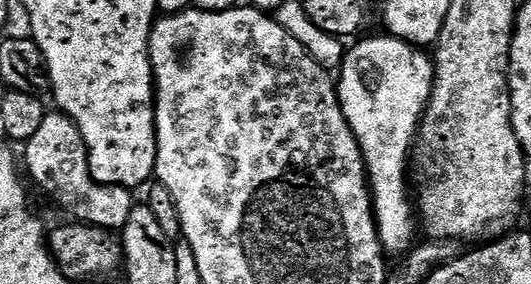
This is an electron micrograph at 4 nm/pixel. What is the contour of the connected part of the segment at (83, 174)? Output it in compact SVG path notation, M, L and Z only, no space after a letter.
M45 112L34 139L26 142L23 149L22 165L26 173L28 168L37 187L49 193L72 216L69 218L85 225L97 225L99 229L123 230L134 204L133 190L123 189L120 185L100 185L92 177L86 143L78 127L65 113Z

